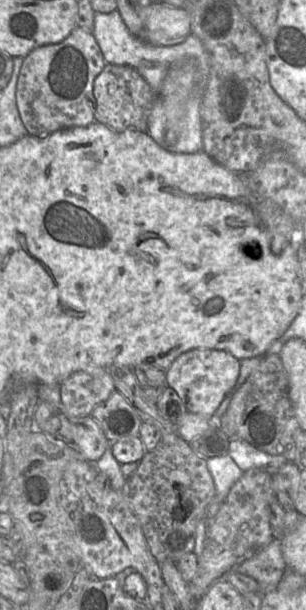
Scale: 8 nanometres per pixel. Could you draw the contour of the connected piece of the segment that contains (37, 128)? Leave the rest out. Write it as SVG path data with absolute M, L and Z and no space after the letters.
M79 27L62 42L31 51L23 60L16 85L16 105L28 135L45 136L94 123L93 83L106 64L94 36Z

